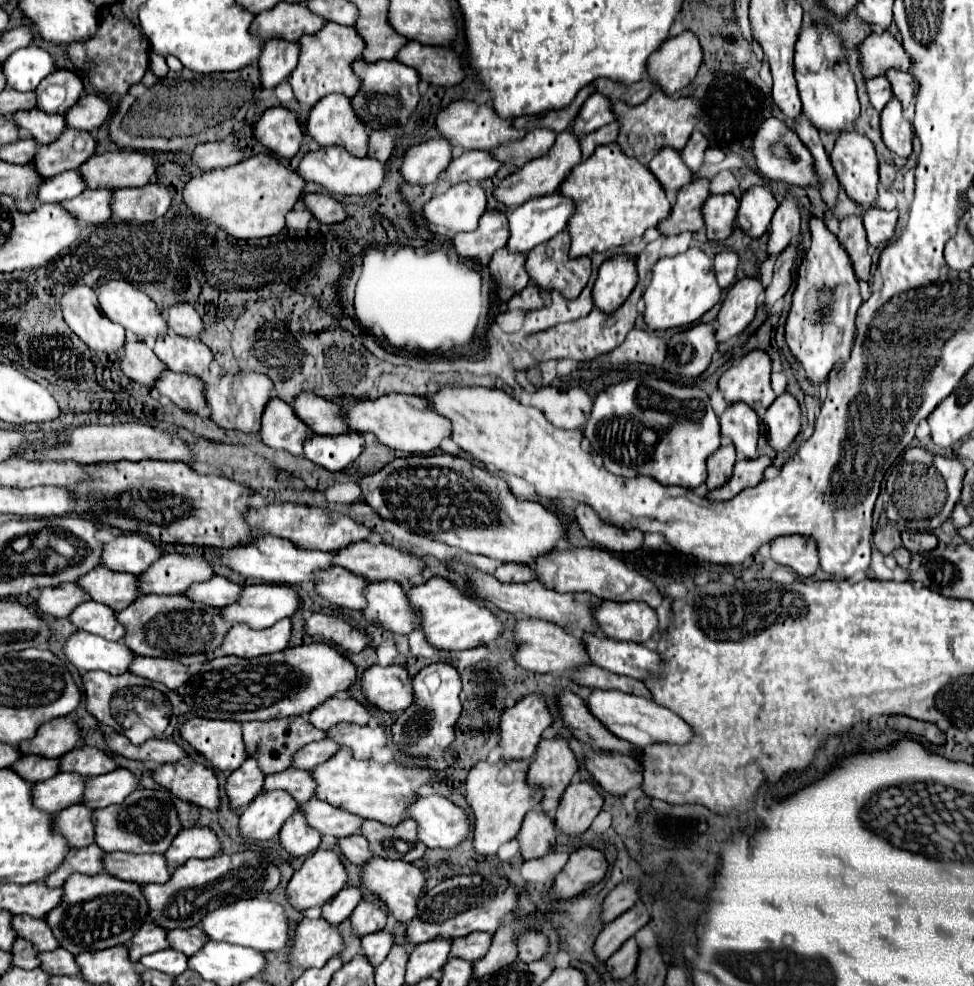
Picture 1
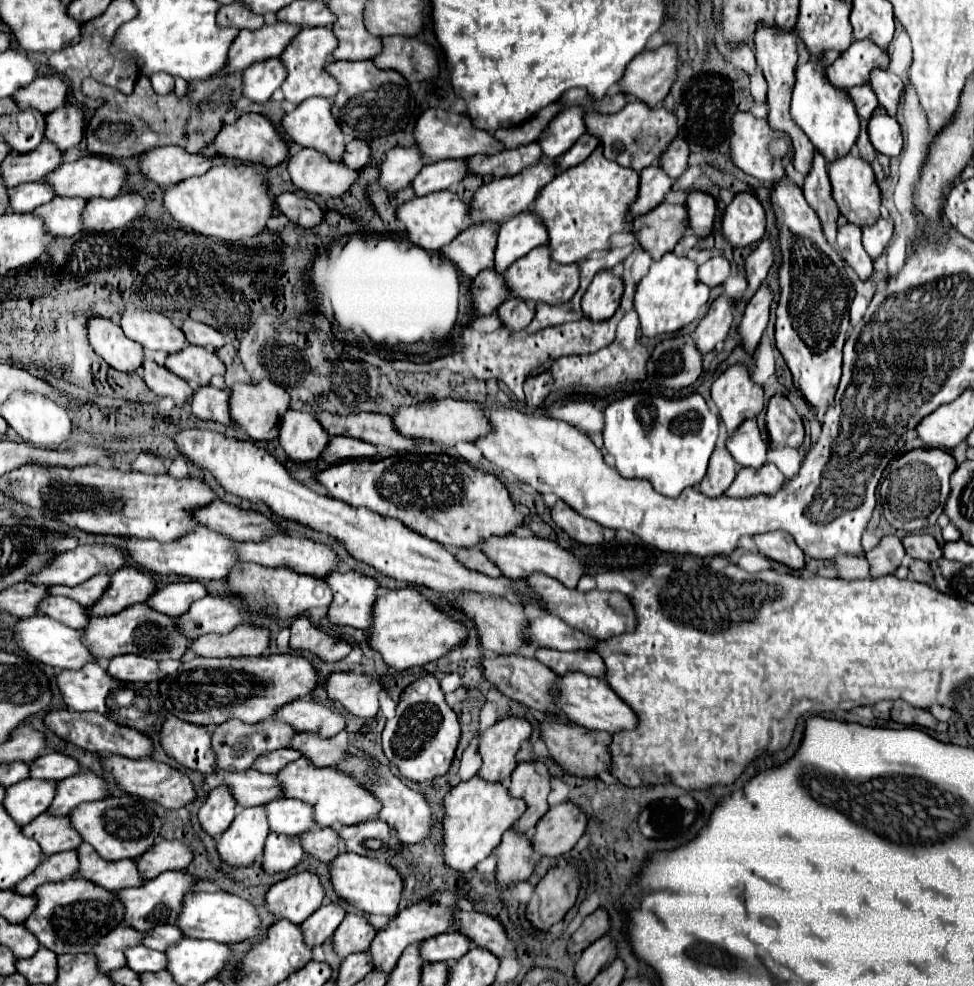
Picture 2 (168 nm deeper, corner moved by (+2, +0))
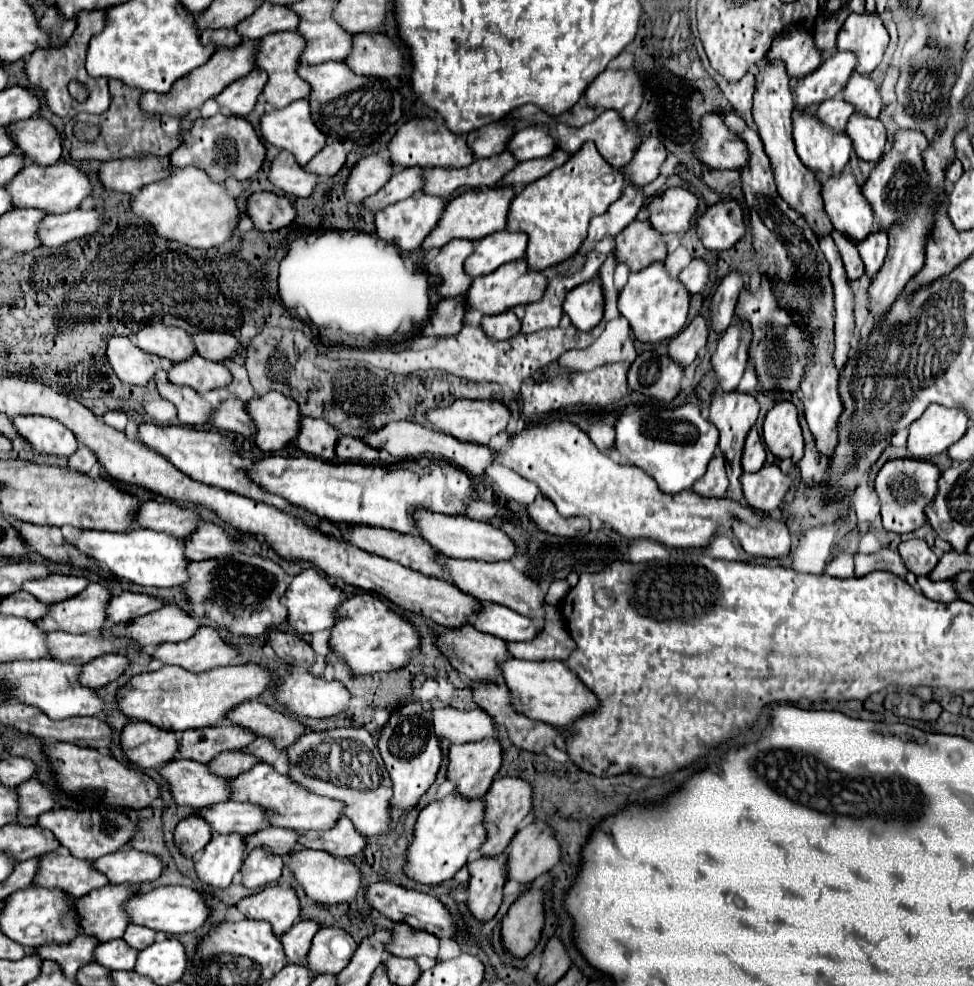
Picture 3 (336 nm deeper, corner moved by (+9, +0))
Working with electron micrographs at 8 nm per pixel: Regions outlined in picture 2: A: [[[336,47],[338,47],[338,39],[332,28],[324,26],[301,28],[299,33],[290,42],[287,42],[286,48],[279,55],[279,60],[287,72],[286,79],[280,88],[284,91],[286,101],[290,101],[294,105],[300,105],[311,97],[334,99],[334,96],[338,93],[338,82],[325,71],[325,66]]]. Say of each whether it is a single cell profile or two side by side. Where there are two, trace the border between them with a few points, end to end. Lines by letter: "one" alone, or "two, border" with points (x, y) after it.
A: one

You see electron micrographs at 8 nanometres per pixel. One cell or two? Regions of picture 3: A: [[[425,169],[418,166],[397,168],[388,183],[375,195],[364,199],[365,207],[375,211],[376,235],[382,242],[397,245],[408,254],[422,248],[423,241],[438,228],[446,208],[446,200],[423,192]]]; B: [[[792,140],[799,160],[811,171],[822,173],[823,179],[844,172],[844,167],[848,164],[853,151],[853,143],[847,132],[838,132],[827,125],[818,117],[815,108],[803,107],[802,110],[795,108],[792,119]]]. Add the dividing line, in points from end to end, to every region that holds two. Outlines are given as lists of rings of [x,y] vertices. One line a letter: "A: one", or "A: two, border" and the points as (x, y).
A: two, border (422, 192), (417, 192), (387, 204), (375, 211)
B: one

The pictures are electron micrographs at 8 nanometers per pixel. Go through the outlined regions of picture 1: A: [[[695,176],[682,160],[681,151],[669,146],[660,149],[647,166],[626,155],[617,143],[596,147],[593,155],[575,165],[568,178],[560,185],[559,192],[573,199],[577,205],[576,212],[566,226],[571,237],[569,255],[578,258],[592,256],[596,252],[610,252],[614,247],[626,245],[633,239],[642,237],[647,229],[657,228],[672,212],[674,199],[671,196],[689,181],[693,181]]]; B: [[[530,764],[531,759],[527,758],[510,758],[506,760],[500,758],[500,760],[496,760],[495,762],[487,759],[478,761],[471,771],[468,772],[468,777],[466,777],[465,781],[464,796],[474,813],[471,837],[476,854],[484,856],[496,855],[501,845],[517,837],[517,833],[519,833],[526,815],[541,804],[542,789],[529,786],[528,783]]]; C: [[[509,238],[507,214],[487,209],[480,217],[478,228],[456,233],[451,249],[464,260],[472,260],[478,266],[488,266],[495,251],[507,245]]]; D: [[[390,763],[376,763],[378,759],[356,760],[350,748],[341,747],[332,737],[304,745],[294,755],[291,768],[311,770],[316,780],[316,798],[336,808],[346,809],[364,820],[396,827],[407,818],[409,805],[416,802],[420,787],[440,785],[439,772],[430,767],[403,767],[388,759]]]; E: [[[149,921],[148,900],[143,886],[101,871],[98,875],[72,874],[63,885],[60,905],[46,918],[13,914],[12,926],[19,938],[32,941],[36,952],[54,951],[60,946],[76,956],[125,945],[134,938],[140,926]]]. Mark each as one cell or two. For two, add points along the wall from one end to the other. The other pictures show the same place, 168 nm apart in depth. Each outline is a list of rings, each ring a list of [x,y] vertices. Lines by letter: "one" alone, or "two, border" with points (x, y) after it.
A: two, border (648, 166), (661, 186), (671, 195)
B: one
C: one
D: two, border (341, 747), (322, 764), (317, 764), (310, 769)
E: two, border (45, 918), (53, 932), (59, 945)

